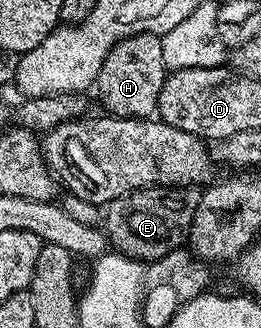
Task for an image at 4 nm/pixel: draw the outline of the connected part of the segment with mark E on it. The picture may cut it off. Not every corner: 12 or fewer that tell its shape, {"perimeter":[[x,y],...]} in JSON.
{"perimeter":[[155,186],[104,208],[109,247],[143,262],[187,239],[194,186]]}

